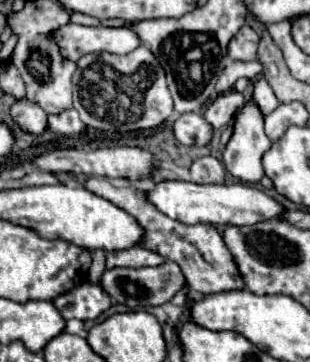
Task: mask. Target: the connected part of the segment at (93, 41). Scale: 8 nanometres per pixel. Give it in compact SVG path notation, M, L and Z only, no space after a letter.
M66 23L52 31L52 39L68 61L78 61L86 53L100 51L126 55L140 45L136 33L126 27L84 27L76 23Z

